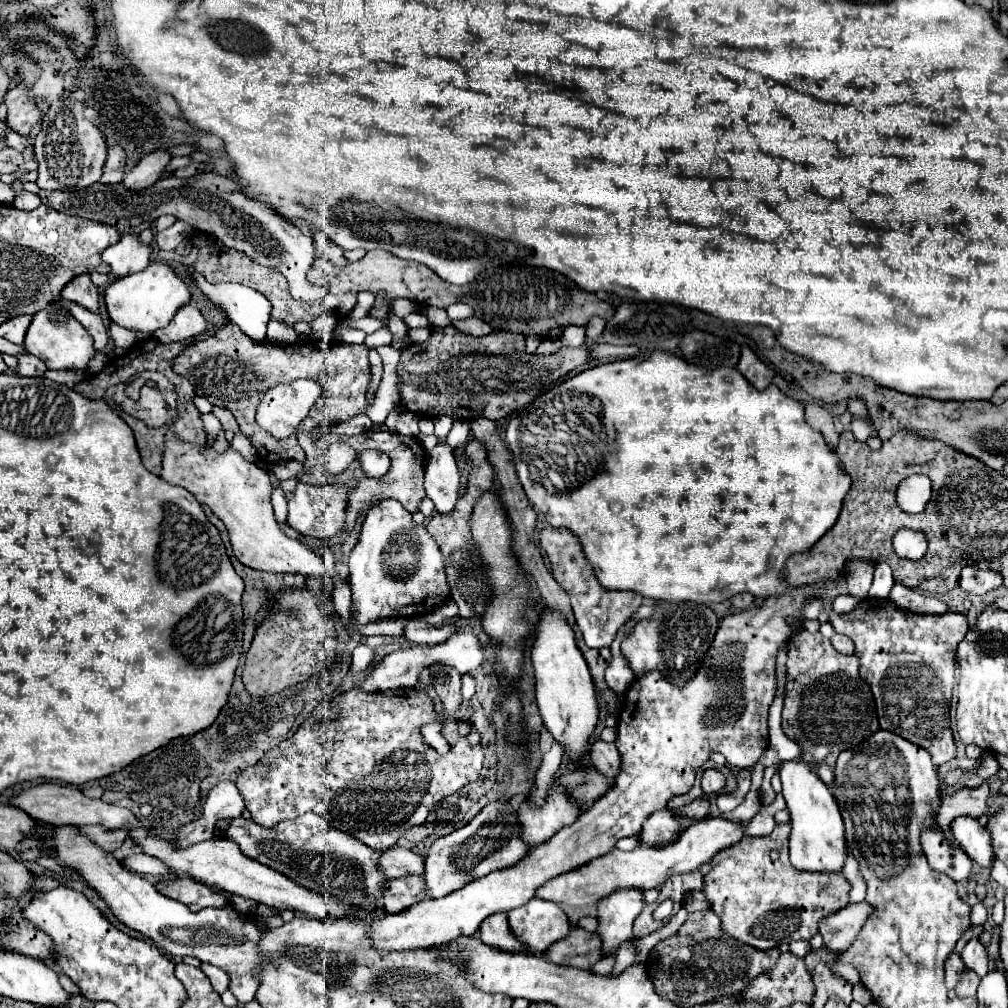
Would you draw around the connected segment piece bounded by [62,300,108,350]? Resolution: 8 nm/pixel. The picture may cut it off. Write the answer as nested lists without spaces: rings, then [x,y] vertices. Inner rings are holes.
[[[62,300],[62,306],[88,330],[88,334],[94,338],[94,348],[104,350],[106,344],[108,344],[108,334],[106,334],[104,320],[98,314],[86,310],[84,306],[76,306],[74,302],[68,302],[68,300]]]

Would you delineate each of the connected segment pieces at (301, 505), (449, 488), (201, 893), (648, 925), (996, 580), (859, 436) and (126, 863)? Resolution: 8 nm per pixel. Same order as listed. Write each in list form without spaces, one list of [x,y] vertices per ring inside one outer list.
[[[300,484],[292,492],[288,500],[288,526],[298,530],[304,536],[314,538],[332,538],[342,530],[344,518],[346,518],[346,498],[348,490],[344,486],[312,486],[312,484]]]
[[[438,444],[428,452],[426,460],[426,492],[438,514],[452,514],[458,502],[460,472],[456,468],[454,450],[448,444]]]
[[[192,878],[162,880],[162,882],[156,884],[156,890],[166,894],[168,898],[180,900],[192,912],[200,912],[202,908],[222,908],[222,906],[228,906],[228,900],[222,896],[222,892],[214,892],[210,886],[200,884],[200,882],[192,880]]]
[[[646,908],[646,910],[642,912],[642,916],[638,916],[638,922],[634,924],[634,938],[644,938],[644,936],[648,936],[650,932],[658,930],[660,926],[664,926],[664,924],[666,924],[664,920],[656,922],[656,920],[654,920],[654,914],[650,914],[650,910]]]
[[[964,568],[960,574],[960,588],[970,594],[986,594],[1002,586],[1002,574],[994,570],[972,570]]]
[[[854,418],[854,420],[852,420],[850,430],[852,430],[852,434],[856,436],[856,440],[858,440],[858,442],[866,442],[866,438],[870,436],[870,428],[868,428],[868,424],[866,424],[866,422],[862,422],[862,420],[858,420],[858,418]]]
[[[132,854],[122,860],[122,866],[136,874],[152,874],[152,876],[170,874],[170,870],[166,870],[166,866],[162,866],[162,862],[158,862],[158,858],[150,858],[146,854]]]

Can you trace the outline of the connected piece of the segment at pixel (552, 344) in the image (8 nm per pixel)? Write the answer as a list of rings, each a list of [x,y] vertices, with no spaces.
[[[542,340],[534,354],[542,354],[542,356],[546,356],[546,354],[554,354],[554,352],[560,350],[560,346],[562,346],[560,340]]]

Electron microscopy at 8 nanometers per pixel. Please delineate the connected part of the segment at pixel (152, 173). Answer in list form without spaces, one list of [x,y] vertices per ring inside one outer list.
[[[158,150],[158,152],[152,152],[148,156],[144,156],[122,180],[122,186],[126,190],[132,190],[132,192],[138,192],[138,190],[144,190],[146,186],[154,184],[158,180],[158,176],[162,174],[162,170],[166,168],[170,160],[170,154],[164,152],[164,150]]]

